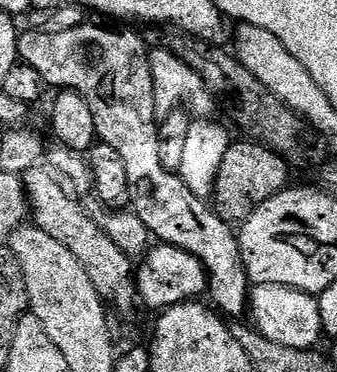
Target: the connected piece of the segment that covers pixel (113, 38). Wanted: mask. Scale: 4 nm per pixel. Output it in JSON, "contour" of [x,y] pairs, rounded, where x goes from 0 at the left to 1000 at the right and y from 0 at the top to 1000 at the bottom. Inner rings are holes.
{"contour":[[[273,62],[184,89],[98,86],[110,89],[59,91],[59,161],[104,180],[104,191],[116,191],[116,202],[148,231],[181,228],[169,234],[231,250],[258,266],[270,309],[282,309],[297,387],[326,390],[371,452],[365,484],[383,500],[377,540],[380,548],[395,548],[386,551],[392,570],[424,594],[469,651],[516,659],[588,691],[602,707],[608,737],[620,742],[617,806],[659,844],[691,858],[724,855],[727,828],[739,820],[745,758],[715,694],[715,653],[694,608],[665,594],[599,532],[582,530],[546,481],[522,462],[499,457],[475,427],[472,395],[481,368],[472,355],[472,296],[454,274],[454,215],[427,105],[407,89],[356,89],[347,78],[309,78],[306,70]]]}

